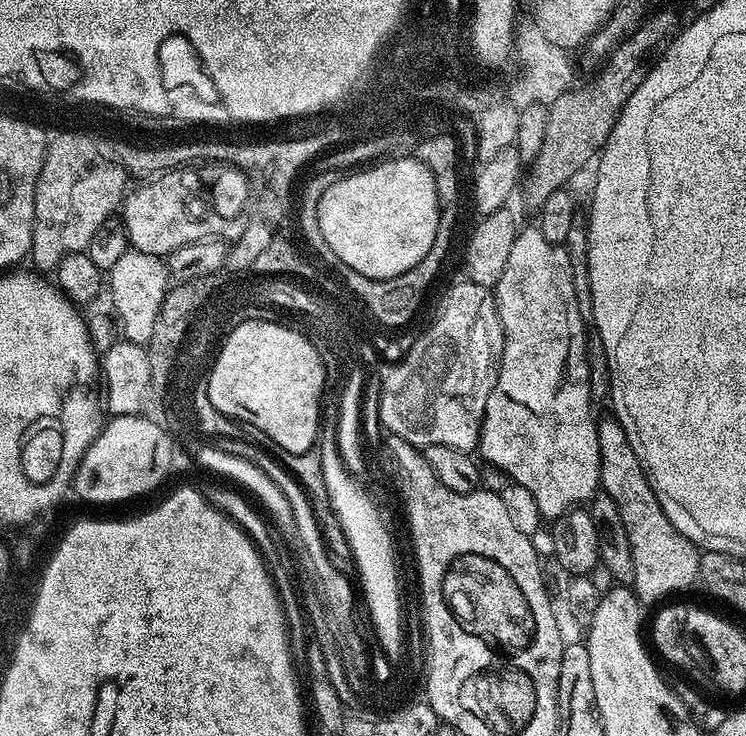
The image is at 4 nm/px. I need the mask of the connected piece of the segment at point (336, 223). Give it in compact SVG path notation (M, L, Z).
M409 160L407 164L387 164L380 172L356 170L353 176L341 175L328 189L320 193L317 204L318 226L321 227L322 238L326 238L330 250L342 259L351 262L358 274L371 280L389 280L410 270L419 263L433 242L437 239L439 226L440 199L434 186L434 178L430 170L420 160Z

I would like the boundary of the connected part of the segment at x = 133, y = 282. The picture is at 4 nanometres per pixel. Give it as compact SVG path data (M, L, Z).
M129 250L114 262L110 269L112 285L110 291L113 296L115 315L120 316L120 328L123 339L135 344L147 345L153 333L155 319L158 318L163 300L170 291L170 277L168 265L163 259L154 254L142 254Z

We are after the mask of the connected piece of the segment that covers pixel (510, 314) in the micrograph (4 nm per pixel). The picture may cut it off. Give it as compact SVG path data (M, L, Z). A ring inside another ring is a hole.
M521 227L514 238L514 244L510 249L510 256L506 259L506 266L501 274L501 280L494 287L496 297L496 313L500 319L500 325L504 331L504 349L500 359L500 369L494 390L486 402L484 421L480 427L479 455L484 455L485 465L493 464L500 472L505 472L516 484L521 484L532 495L536 508L548 519L555 522L566 513L573 511L583 502L591 501L600 488L600 455L598 454L598 430L596 429L597 417L592 417L594 401L590 390L590 370L588 369L588 338L589 333L584 332L586 322L582 314L578 314L578 298L574 290L574 278L572 277L572 259L568 257L567 247L552 244L543 234L539 227Z

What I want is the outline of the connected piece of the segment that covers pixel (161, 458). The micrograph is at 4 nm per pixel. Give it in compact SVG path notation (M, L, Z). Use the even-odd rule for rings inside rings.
M139 414L123 416L120 420L112 416L108 422L112 428L101 427L80 460L74 477L74 492L76 488L82 499L96 504L92 506L108 506L104 504L132 500L135 496L147 497L147 492L158 487L164 475L172 472L170 458L174 441L168 428Z

